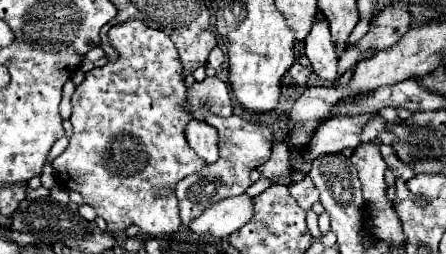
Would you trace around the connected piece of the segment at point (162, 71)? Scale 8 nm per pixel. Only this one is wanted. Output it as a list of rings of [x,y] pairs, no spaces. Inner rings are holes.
[[[138,18],[112,26],[108,38],[120,56],[116,62],[90,70],[84,82],[76,86],[70,116],[74,134],[68,148],[54,158],[52,166],[64,184],[70,190],[80,192],[96,214],[106,220],[108,232],[122,232],[130,224],[136,224],[150,238],[174,234],[180,228],[174,188],[182,178],[200,172],[200,168],[206,166],[206,162],[192,152],[184,134],[186,124],[192,120],[192,110],[188,110],[178,52],[164,30],[150,28]]]

